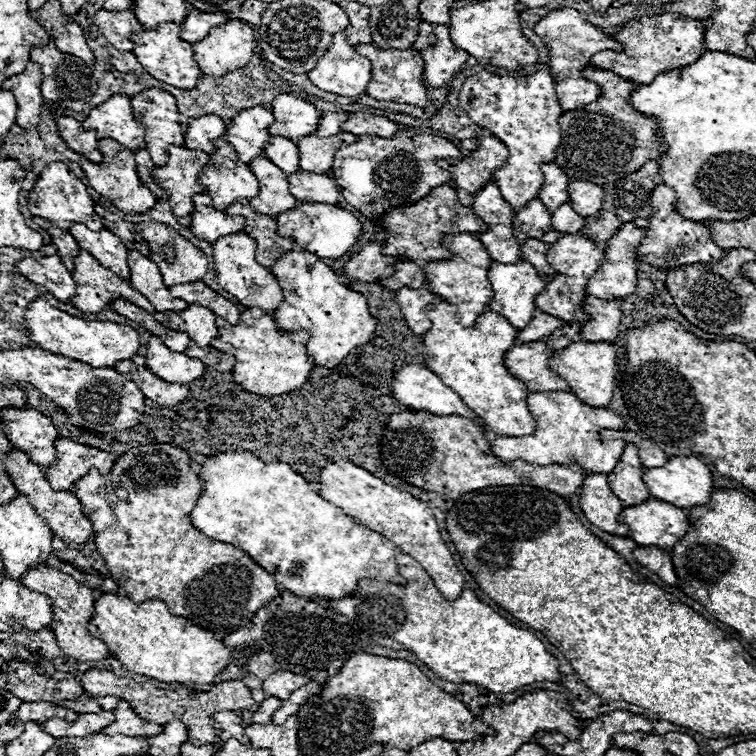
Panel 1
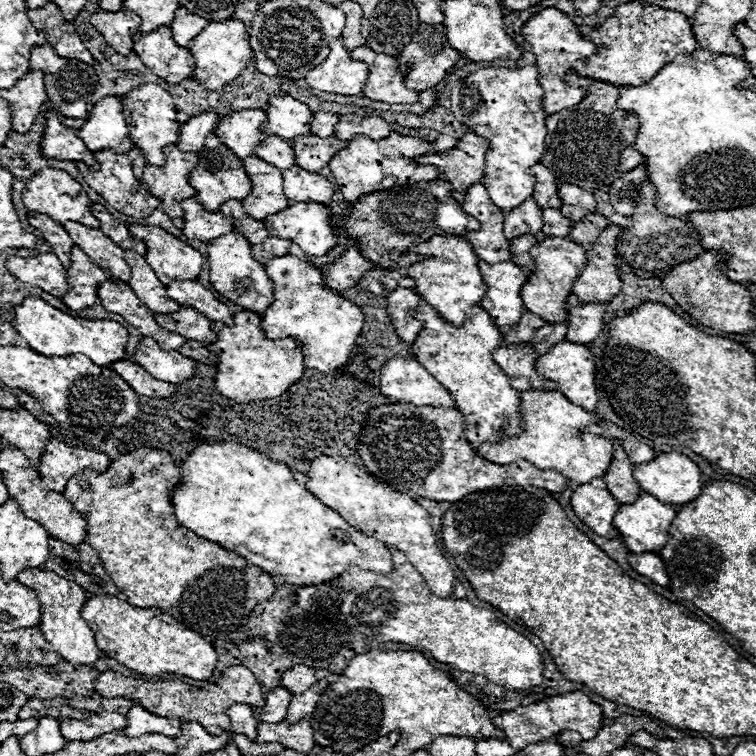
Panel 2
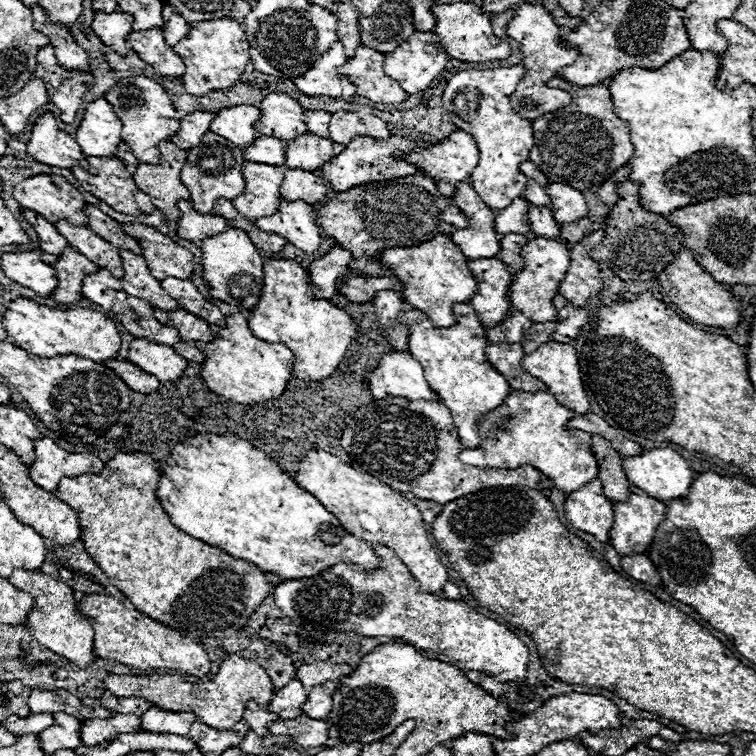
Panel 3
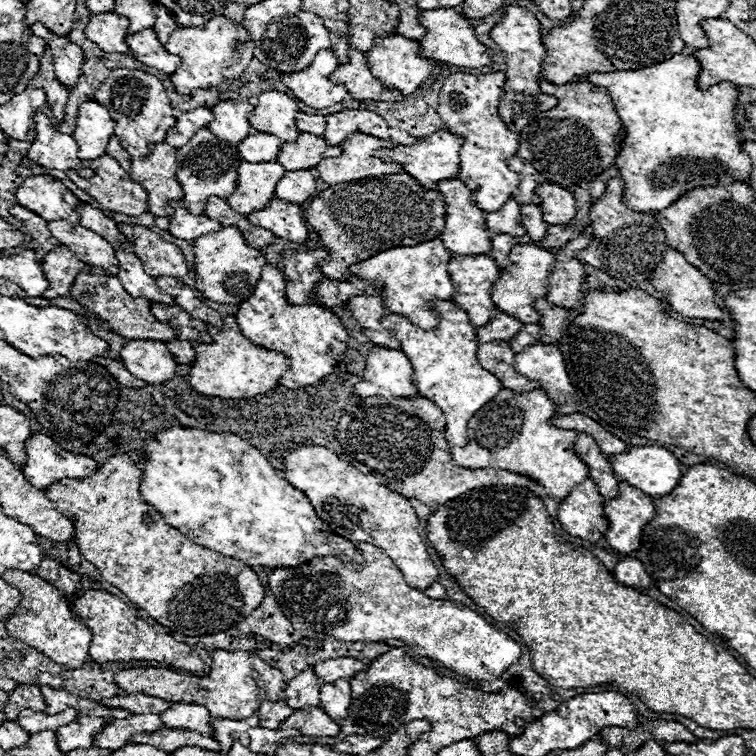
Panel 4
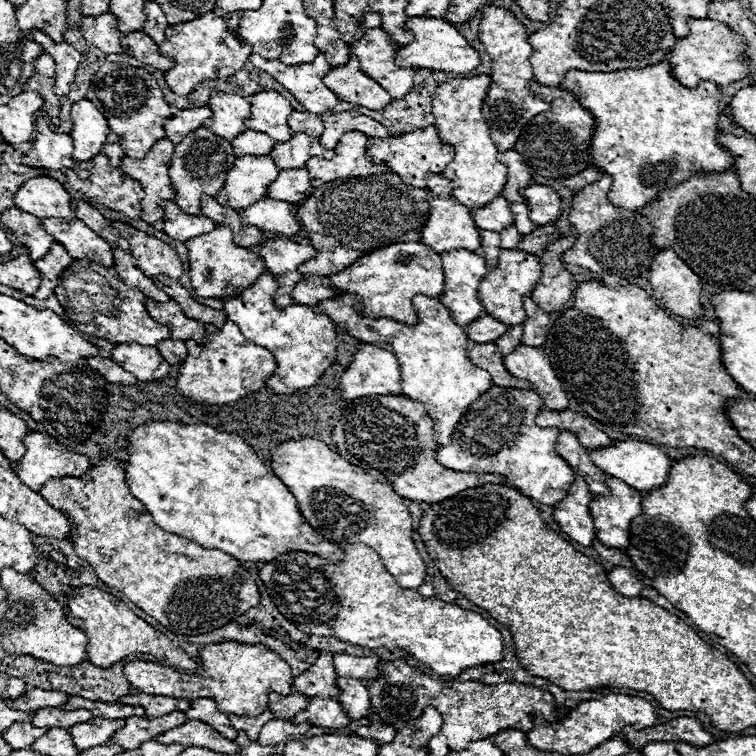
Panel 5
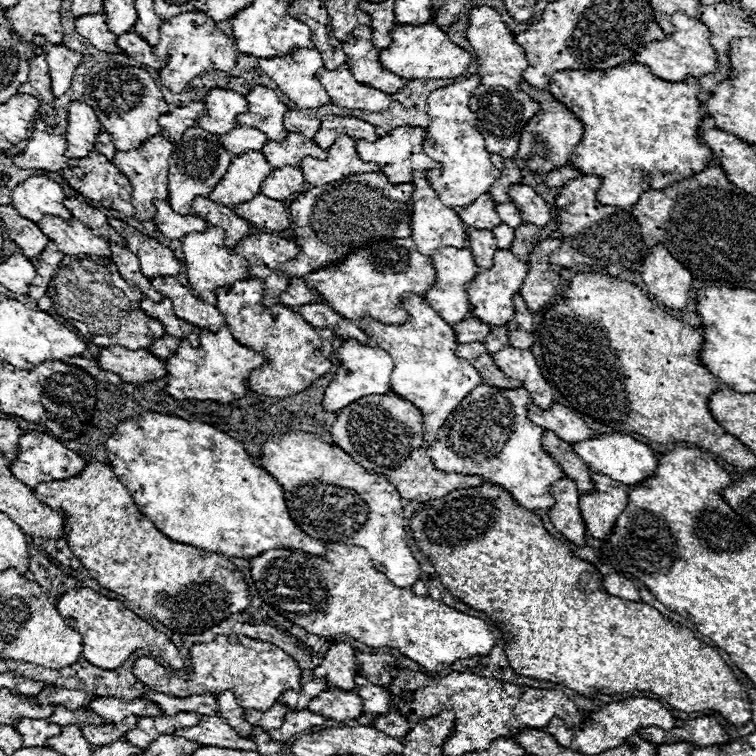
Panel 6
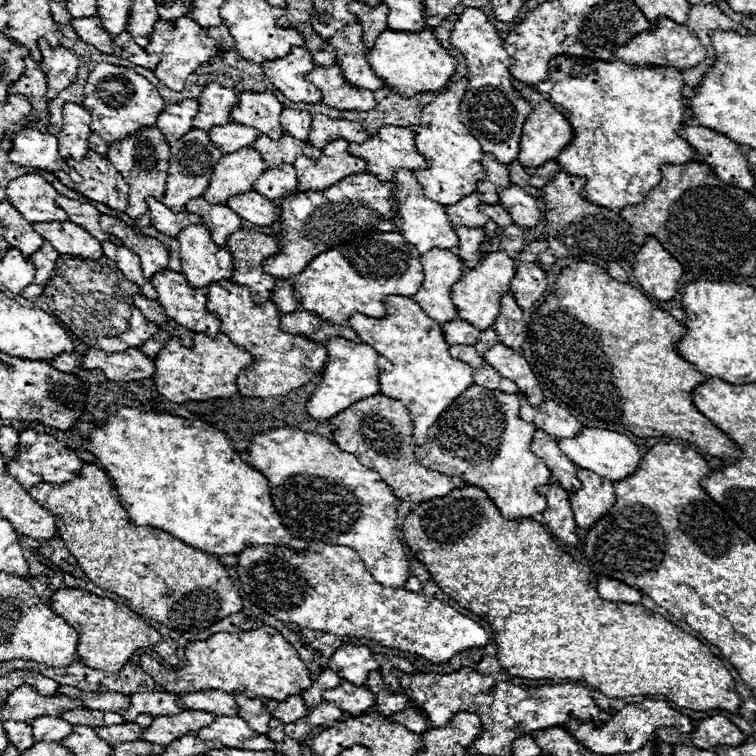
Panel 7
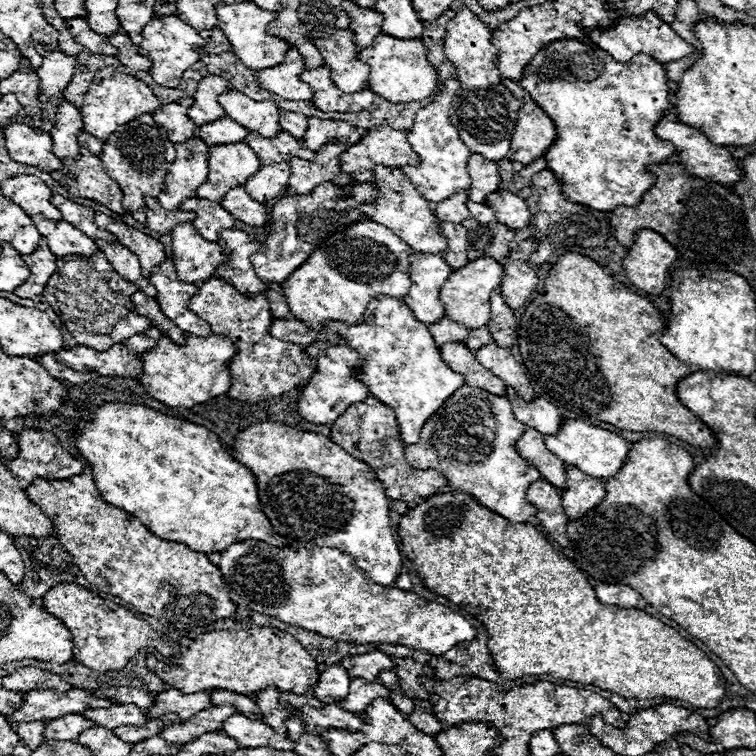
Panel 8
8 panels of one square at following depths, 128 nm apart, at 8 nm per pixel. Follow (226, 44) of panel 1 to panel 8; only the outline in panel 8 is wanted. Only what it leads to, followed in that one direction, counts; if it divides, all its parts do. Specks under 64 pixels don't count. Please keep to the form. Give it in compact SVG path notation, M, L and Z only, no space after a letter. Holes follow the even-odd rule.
M160 16L150 20L144 28L142 28L142 44L136 48L140 52L140 56L148 56L152 60L150 66L150 76L154 78L156 84L166 86L166 88L176 88L182 80L184 70L188 70L196 60L200 60L200 50L206 44L198 30L194 30L192 26L184 24L178 16Z

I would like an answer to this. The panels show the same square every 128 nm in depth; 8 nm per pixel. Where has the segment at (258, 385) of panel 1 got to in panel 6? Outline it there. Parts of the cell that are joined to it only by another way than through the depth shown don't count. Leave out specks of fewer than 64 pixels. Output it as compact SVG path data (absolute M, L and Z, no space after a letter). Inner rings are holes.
M228 328L216 332L200 332L200 346L190 346L188 340L180 340L176 352L166 362L166 392L176 400L220 400L226 404L228 400L236 400L236 396L242 396L248 392L246 378L248 372L254 368L260 368L266 358L258 352L252 352L250 348L244 348L234 340Z

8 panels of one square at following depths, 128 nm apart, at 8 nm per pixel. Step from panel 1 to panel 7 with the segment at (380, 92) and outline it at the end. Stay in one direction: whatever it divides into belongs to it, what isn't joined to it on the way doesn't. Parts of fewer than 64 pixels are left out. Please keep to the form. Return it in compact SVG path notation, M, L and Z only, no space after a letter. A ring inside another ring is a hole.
M338 66L332 68L314 68L304 76L322 92L322 104L332 106L336 110L358 110L366 112L376 106L374 92L362 88L348 88Z

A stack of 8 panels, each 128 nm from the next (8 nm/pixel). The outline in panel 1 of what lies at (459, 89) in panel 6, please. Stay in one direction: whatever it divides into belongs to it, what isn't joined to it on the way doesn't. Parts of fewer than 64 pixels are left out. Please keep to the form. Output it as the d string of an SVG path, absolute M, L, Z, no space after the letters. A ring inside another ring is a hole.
M484 70L466 78L458 102L476 126L488 128L508 148L510 156L504 166L494 170L492 180L514 210L522 208L538 196L544 182L540 164L552 162L556 144L560 144L560 124L556 124L556 116L560 116L562 108L556 98L554 76L548 70L538 70L528 76L512 78Z

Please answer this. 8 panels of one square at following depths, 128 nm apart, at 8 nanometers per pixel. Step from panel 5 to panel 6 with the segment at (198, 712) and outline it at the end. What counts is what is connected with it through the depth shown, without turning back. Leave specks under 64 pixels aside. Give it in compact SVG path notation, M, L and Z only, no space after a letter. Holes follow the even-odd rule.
M230 692L220 694L220 716L240 732L240 736L250 736L254 726L246 720L246 710L236 702L236 696Z

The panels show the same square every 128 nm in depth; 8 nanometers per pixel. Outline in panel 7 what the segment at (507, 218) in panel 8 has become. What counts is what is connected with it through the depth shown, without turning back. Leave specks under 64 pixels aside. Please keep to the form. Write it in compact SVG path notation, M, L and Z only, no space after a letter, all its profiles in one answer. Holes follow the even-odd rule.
M520 186L500 188L498 204L502 204L508 210L510 218L514 220L514 224L518 224L522 228L532 228L542 218L542 212L538 208L536 198L526 194Z

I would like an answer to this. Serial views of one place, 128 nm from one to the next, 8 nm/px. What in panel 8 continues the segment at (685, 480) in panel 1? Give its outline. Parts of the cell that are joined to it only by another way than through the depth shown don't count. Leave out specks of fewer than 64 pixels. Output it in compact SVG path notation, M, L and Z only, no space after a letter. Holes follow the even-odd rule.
M564 418L562 426L560 426L560 434L546 436L544 444L560 460L564 460L564 462L572 464L574 468L580 468L584 474L600 478L600 480L614 476L622 468L622 464L628 456L628 448L630 448L622 436L608 432L604 428L598 428L594 424L588 424L582 420L570 420L570 418Z

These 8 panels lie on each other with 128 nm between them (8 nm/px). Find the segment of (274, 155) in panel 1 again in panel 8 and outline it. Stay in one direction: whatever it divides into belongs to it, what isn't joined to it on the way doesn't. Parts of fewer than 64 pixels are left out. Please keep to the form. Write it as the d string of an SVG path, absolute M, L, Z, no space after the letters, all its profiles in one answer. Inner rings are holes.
M228 118L208 122L196 130L196 136L208 146L242 142L246 138L246 134L248 134L246 128L240 128L240 124L236 124L234 120L228 120Z

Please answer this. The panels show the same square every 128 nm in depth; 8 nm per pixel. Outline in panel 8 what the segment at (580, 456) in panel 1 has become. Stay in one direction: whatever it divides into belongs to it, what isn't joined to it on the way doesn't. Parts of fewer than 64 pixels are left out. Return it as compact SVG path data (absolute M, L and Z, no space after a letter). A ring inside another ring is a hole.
M458 388L424 424L420 430L420 442L406 446L404 456L410 466L418 470L436 470L448 480L448 488L452 492L466 492L470 494L478 504L484 508L496 512L498 516L514 522L514 524L524 524L532 516L536 516L536 508L528 504L526 500L526 490L532 482L540 480L540 472L532 468L520 454L514 450L514 442L526 432L524 424L520 424L514 414L512 406L504 396L492 396L490 392L484 392L480 388Z

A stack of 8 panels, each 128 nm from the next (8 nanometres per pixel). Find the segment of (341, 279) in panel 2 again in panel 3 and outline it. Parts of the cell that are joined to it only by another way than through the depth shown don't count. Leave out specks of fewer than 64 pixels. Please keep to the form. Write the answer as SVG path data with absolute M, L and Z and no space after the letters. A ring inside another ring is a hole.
M336 246L328 254L324 254L322 258L316 258L312 264L306 266L308 282L312 284L314 298L330 300L332 296L338 294L336 280L340 276L348 274L350 260L352 260L352 256L346 250Z

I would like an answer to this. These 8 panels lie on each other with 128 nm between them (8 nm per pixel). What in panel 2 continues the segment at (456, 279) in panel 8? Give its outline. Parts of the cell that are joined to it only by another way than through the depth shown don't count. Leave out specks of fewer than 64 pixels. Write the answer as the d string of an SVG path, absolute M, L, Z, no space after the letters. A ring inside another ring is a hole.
M544 238L544 240L538 240L536 246L532 246L530 256L536 262L536 270L530 274L528 282L520 290L524 308L530 310L532 314L540 316L542 320L564 322L566 320L566 298L572 294L576 276L580 274L580 270L586 264L586 248L568 238L564 238L564 240Z

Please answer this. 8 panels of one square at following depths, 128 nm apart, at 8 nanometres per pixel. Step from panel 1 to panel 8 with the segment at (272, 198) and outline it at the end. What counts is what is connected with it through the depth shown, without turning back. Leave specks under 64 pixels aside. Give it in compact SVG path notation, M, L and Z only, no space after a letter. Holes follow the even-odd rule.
M244 142L208 146L208 180L198 188L196 198L220 202L230 188L244 186L258 170L260 160Z

